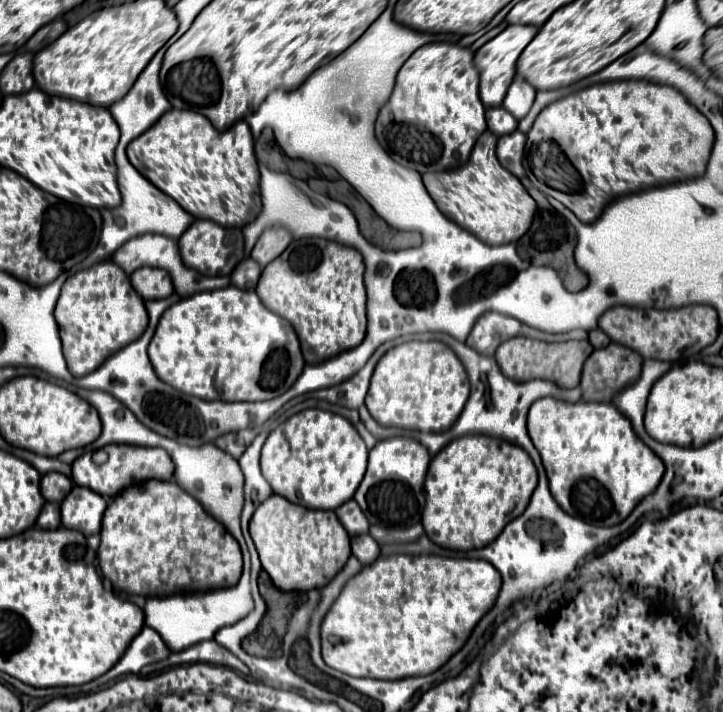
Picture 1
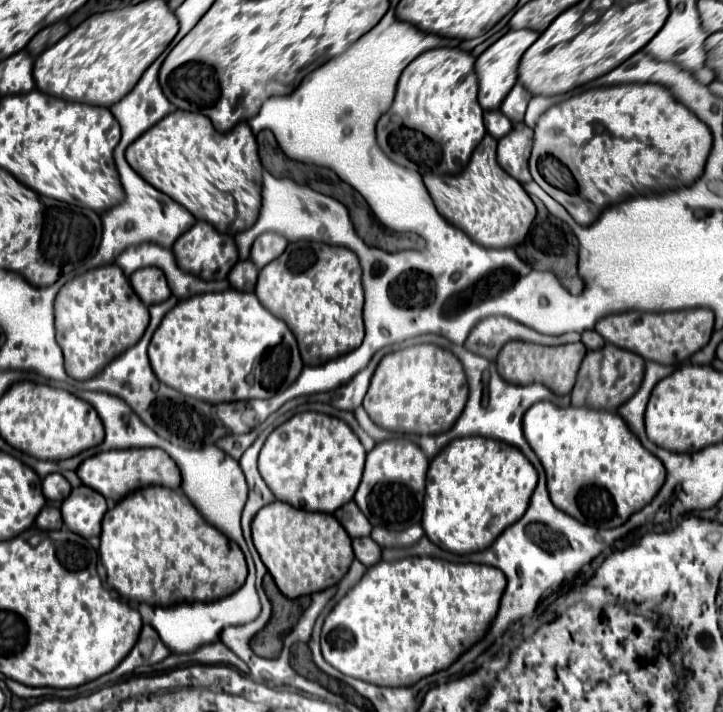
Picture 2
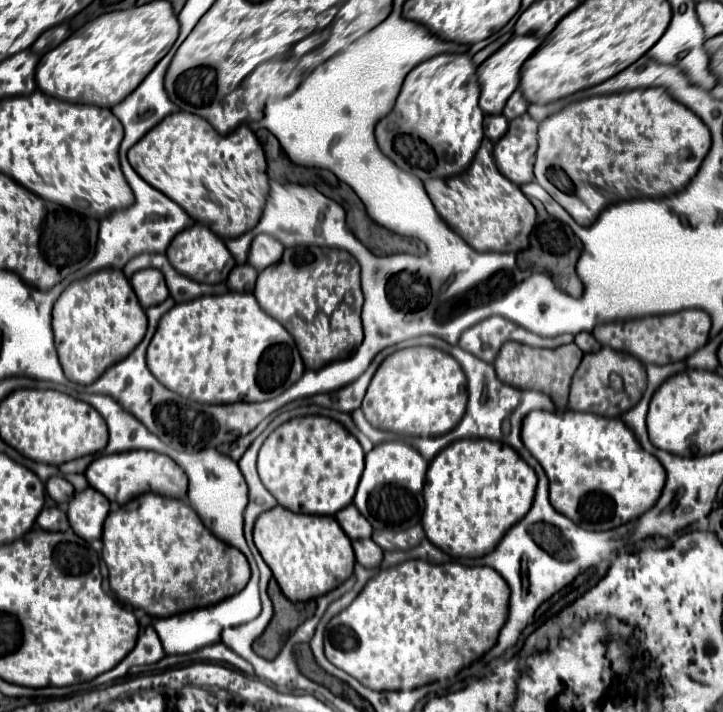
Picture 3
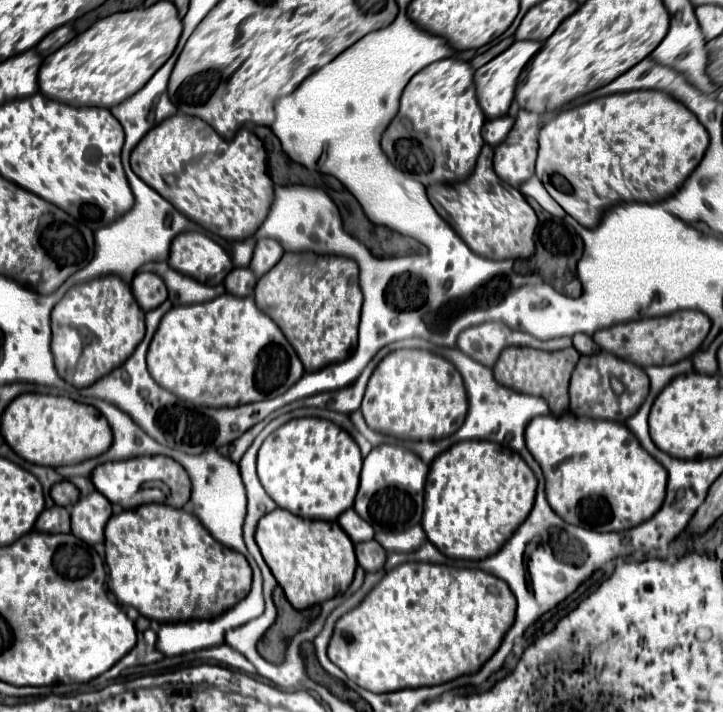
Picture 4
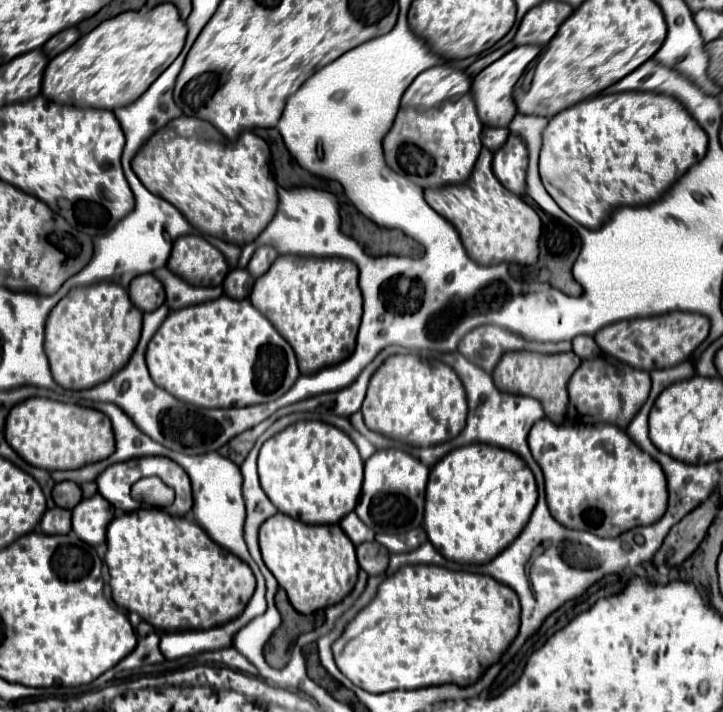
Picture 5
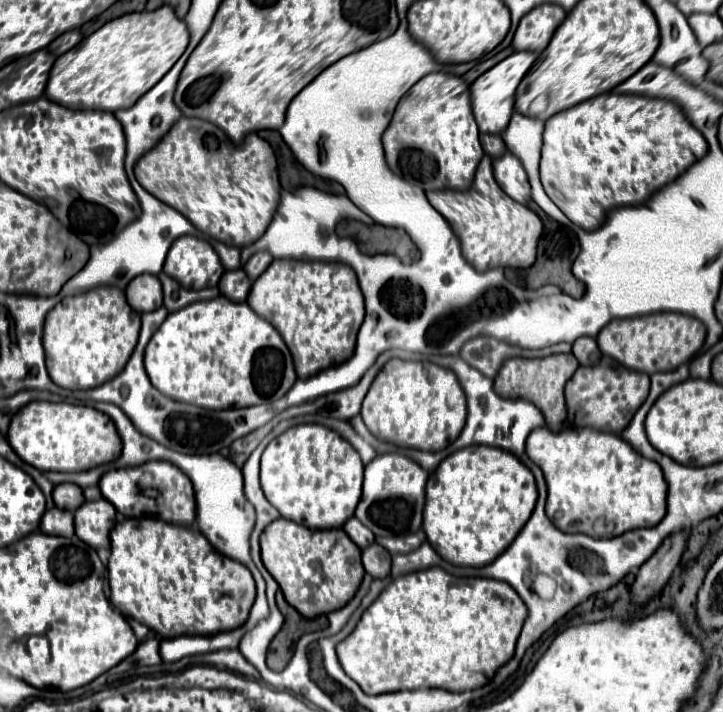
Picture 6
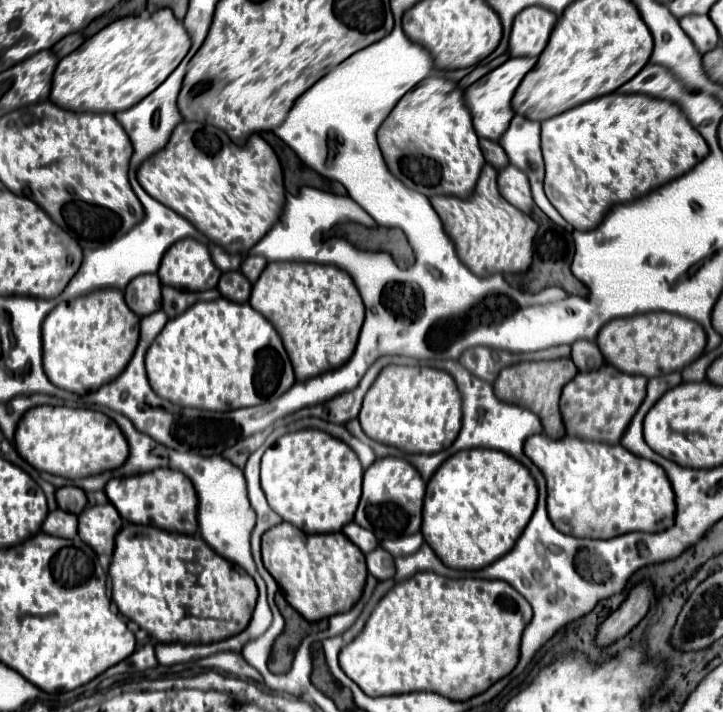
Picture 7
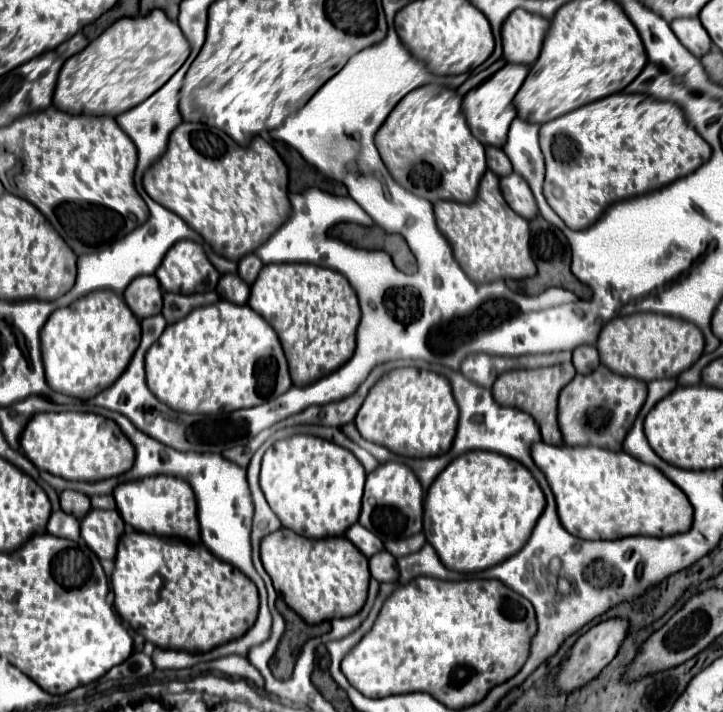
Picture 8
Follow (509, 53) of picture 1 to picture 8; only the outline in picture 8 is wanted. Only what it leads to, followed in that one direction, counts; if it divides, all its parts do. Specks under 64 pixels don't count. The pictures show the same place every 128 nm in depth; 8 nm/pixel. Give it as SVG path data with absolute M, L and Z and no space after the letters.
M506 64L490 80L486 80L484 84L480 84L478 88L470 90L464 96L462 112L466 116L466 124L468 124L470 132L476 136L476 140L482 142L484 146L502 148L506 144L510 122L516 118L516 108L512 104L512 98L520 90L520 86L526 80L528 72L530 72L530 66L524 66L524 64L520 64L520 66L518 64Z

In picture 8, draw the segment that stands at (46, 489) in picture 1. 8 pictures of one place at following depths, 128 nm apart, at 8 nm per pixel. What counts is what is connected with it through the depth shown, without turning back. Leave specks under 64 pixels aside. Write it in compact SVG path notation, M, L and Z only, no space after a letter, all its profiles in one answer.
M64 490L60 494L60 504L62 504L62 510L66 514L72 514L76 520L82 520L90 510L90 498L74 490Z

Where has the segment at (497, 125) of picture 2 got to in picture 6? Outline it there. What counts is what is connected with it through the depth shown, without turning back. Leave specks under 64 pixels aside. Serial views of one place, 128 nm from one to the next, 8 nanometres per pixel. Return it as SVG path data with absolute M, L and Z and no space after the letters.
M480 134L480 144L484 148L484 152L490 158L500 158L506 152L506 146L502 142L500 136L490 136L490 134Z

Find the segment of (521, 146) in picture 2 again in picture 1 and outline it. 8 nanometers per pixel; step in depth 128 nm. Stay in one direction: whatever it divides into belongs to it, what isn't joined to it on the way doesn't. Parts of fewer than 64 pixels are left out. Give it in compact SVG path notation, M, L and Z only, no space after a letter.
M520 130L498 138L498 148L496 148L498 160L500 160L500 164L502 164L508 172L512 172L512 174L518 176L518 178L526 176L526 170L524 170L524 166L522 166L524 146L526 146L526 134L520 132Z

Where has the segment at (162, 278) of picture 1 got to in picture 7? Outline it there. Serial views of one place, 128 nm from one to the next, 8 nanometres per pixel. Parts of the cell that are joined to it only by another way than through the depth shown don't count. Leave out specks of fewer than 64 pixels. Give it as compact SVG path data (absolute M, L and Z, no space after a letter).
M142 274L126 286L124 298L134 314L148 316L160 310L160 302L162 302L160 290L162 290L162 284L156 274Z

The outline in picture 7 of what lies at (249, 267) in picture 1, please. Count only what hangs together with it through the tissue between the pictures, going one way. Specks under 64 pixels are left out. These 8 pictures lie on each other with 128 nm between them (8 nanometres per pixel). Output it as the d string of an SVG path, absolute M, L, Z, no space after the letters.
M224 272L218 282L218 290L224 298L234 302L248 302L252 284L242 276L242 272Z

